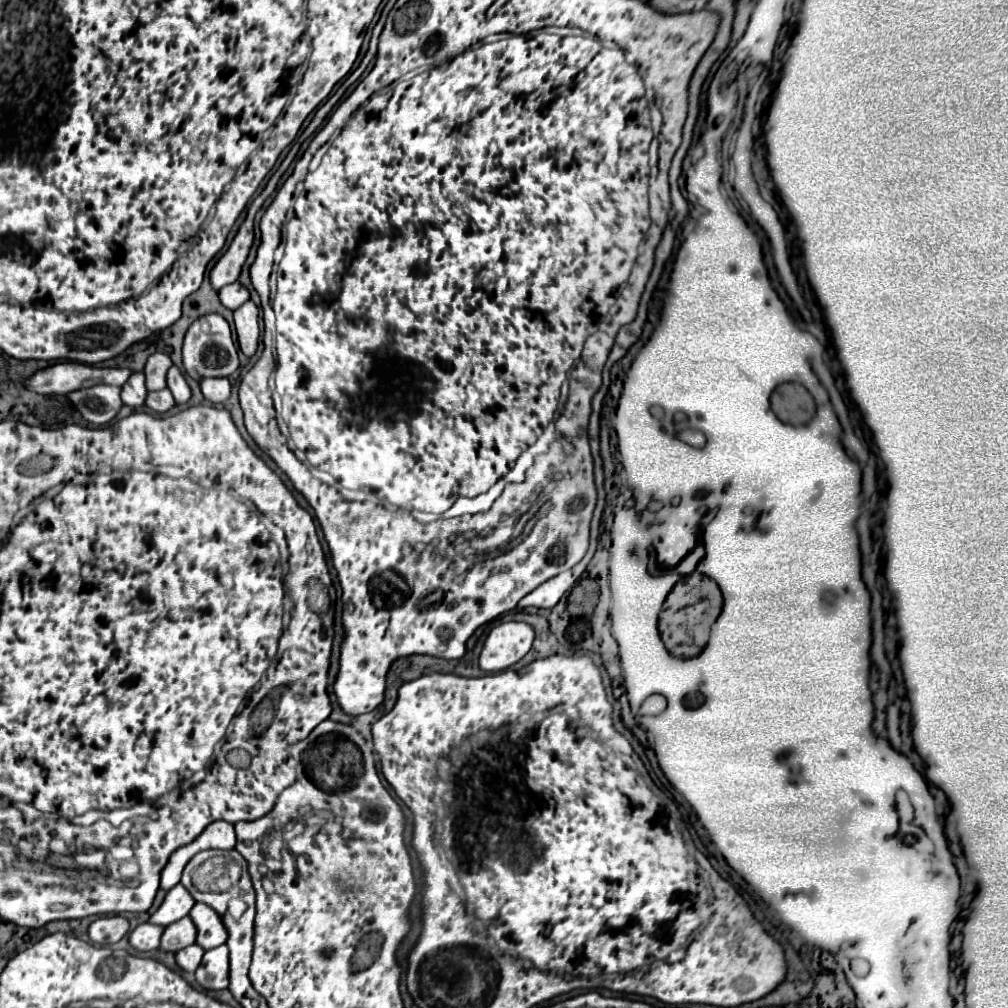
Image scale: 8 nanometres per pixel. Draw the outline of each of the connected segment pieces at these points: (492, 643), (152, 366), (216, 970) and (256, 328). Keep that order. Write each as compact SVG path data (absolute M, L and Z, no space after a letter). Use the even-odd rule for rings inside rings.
M504 622L492 628L482 654L480 668L484 672L500 672L516 664L532 648L534 628L526 622Z
M152 354L146 362L146 368L144 368L146 388L148 390L166 388L166 372L170 366L172 366L172 360L168 354Z
M226 944L208 950L204 954L202 964L196 970L196 980L206 990L228 988L228 946Z
M252 300L244 302L240 308L234 310L234 324L238 334L240 350L246 356L254 356L260 340L259 308Z

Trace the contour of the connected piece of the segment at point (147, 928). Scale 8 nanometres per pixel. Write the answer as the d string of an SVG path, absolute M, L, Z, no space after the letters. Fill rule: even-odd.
M144 922L136 926L130 934L130 944L140 952L150 952L160 946L160 936L164 932L164 926L156 926L150 922Z

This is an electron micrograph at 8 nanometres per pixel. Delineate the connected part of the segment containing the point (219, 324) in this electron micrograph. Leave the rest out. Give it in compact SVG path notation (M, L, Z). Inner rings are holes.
M216 312L204 314L192 322L184 338L182 356L184 356L184 370L194 380L206 378L206 376L230 376L238 368L238 350L232 340L230 326Z

